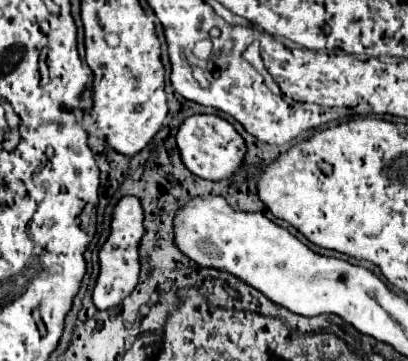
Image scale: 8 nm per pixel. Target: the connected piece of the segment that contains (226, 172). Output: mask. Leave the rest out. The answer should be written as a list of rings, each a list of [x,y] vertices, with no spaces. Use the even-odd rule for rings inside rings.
[[[194,114],[186,118],[176,134],[176,146],[180,152],[180,158],[184,166],[206,180],[222,180],[224,176],[230,176],[244,158],[244,142],[240,140],[240,134],[220,116],[208,116],[208,114]]]

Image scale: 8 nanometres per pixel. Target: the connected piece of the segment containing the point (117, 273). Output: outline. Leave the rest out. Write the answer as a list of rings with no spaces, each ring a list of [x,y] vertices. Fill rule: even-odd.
[[[124,196],[116,202],[116,206],[112,210],[110,236],[106,238],[106,242],[102,244],[100,254],[98,254],[100,272],[98,272],[94,290],[92,290],[92,302],[98,310],[110,310],[110,308],[122,304],[122,300],[126,296],[130,296],[138,284],[138,276],[140,276],[138,246],[140,246],[140,236],[144,234],[142,220],[144,220],[144,214],[142,214],[142,206],[140,206],[138,198]]]

